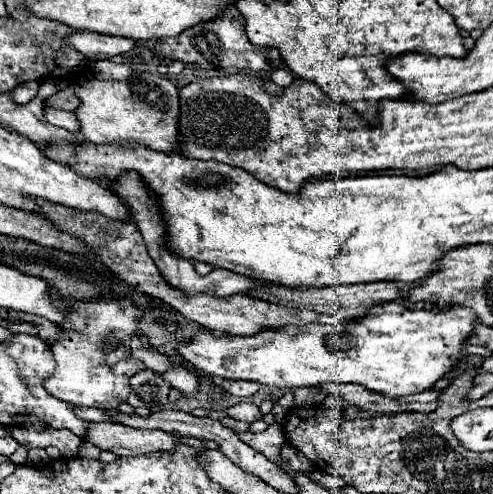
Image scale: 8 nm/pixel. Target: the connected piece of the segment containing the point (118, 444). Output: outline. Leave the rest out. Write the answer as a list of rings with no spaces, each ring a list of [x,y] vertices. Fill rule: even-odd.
[[[100,422],[90,426],[88,442],[96,444],[100,450],[116,452],[118,456],[134,456],[156,450],[174,452],[180,442],[180,436],[158,428],[148,430],[148,428],[130,428],[124,424]]]

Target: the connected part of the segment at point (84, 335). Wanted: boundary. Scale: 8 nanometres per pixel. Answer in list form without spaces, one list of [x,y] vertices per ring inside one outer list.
[[[76,300],[62,324],[62,340],[52,344],[56,372],[44,382],[44,388],[54,398],[76,406],[116,410],[128,400],[132,374],[144,370],[144,364],[130,354],[132,334],[142,334],[136,328],[138,316],[140,310],[136,310],[130,300]]]

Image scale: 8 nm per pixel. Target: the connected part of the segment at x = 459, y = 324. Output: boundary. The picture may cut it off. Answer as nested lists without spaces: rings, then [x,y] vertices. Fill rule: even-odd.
[[[382,302],[376,304],[372,308],[368,308],[368,312],[352,322],[346,324],[344,330],[338,330],[336,326],[330,324],[306,324],[306,326],[280,326],[280,328],[264,328],[252,336],[236,336],[236,334],[216,334],[208,328],[200,328],[198,334],[194,334],[194,338],[190,338],[188,342],[180,344],[180,356],[184,360],[188,360],[194,368],[202,370],[206,376],[218,376],[218,378],[226,378],[226,380],[254,380],[258,384],[266,384],[266,386],[276,386],[276,388],[300,388],[300,386],[318,386],[318,384],[328,384],[328,382],[354,382],[354,384],[362,384],[364,388],[368,388],[370,392],[382,392],[386,396],[406,396],[406,394],[416,394],[416,392],[424,392],[428,388],[434,386],[434,382],[438,378],[442,378],[446,372],[452,370],[452,366],[456,364],[456,360],[464,354],[462,348],[466,346],[466,338],[472,332],[472,326],[476,324],[476,314],[470,308],[464,306],[450,306],[448,310],[424,310],[424,308],[414,308],[414,306],[406,306],[402,302]]]

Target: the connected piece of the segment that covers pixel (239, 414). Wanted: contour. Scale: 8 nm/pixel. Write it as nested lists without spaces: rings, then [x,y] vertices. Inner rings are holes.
[[[240,402],[240,404],[232,406],[232,408],[228,408],[226,412],[228,412],[228,416],[232,416],[234,420],[244,420],[244,422],[248,422],[248,424],[252,424],[254,420],[260,420],[260,418],[262,418],[260,408],[258,408],[256,404],[252,404],[252,402]]]

